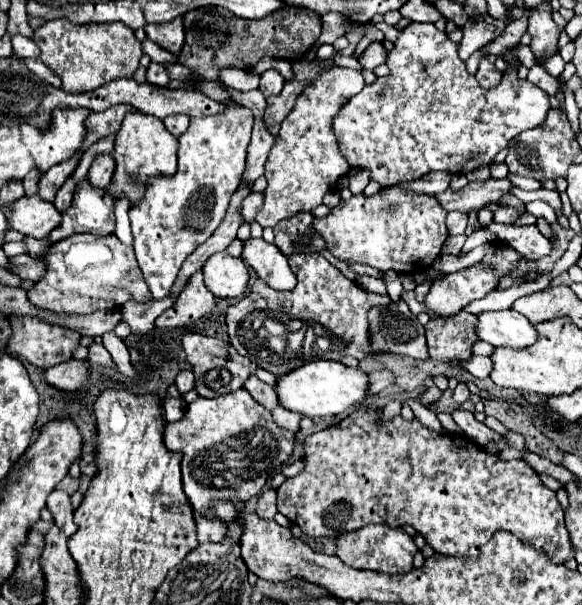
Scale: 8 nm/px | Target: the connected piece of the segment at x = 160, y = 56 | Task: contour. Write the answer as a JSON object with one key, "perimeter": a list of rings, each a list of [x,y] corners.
{"perimeter":[[[144,39],[144,41],[142,41],[142,49],[144,49],[144,53],[146,53],[152,61],[156,61],[156,63],[172,63],[172,61],[176,61],[174,55],[166,53],[162,47],[158,47],[158,45],[156,45],[154,41],[150,41],[150,39]]]}

